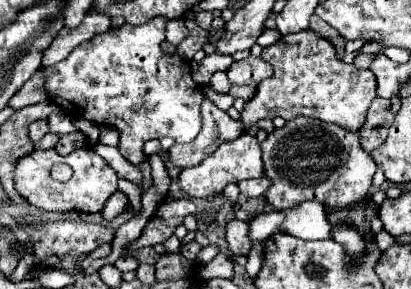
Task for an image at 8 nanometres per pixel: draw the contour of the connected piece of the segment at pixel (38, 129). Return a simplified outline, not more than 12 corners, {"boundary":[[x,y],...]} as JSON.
{"boundary":[[46,120],[30,124],[30,140],[36,144],[48,134]]}

